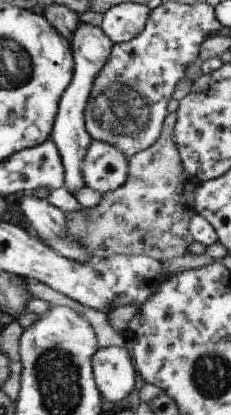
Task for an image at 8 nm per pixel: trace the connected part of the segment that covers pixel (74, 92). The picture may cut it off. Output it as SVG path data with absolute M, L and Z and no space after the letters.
M78 21L78 27L70 38L71 50L74 60L74 71L71 82L61 95L56 119L50 134L50 139L57 146L64 166L64 186L67 190L75 190L85 186L81 172L82 160L90 145L91 136L85 126L84 112L91 96L94 80L102 66L109 60L114 43L103 32L103 29L94 24Z

